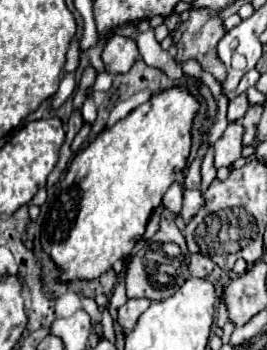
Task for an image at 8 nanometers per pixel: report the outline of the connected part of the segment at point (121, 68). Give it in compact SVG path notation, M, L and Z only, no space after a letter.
M112 36L102 50L102 62L110 74L126 74L140 56L138 44L126 36Z

